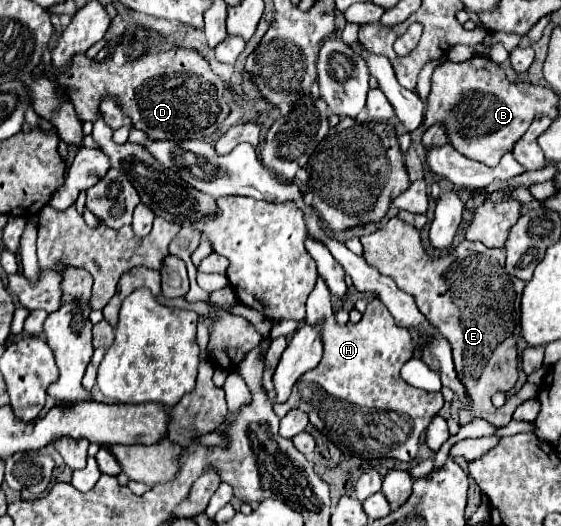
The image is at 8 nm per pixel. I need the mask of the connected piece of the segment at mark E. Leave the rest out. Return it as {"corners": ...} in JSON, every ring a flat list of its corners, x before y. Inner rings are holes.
{"corners":[[397,216,373,234,363,236,361,244,369,266,393,278,401,290,413,294,419,310,449,340,455,370,471,398,467,411,463,405,458,413,459,425,463,426,473,418,485,418,495,426,507,426,513,410,493,408,491,396,499,390,509,392,517,382,517,324,521,318,521,290,525,284,507,274,505,252,487,248,481,242,463,240,449,254,435,258,425,252,419,230]]}

